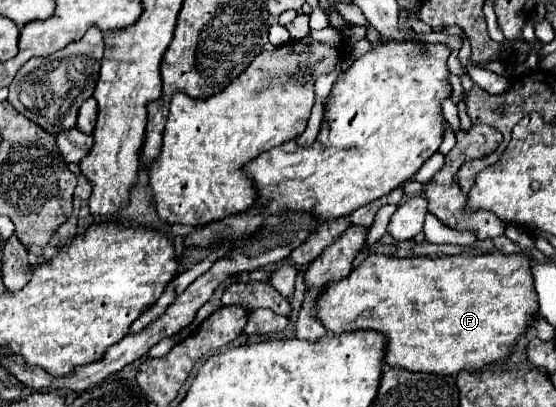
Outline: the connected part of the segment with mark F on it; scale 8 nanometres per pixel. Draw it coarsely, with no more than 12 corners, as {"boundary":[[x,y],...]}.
{"boundary":[[368,256],[314,318],[458,374],[538,312],[530,258]]}

